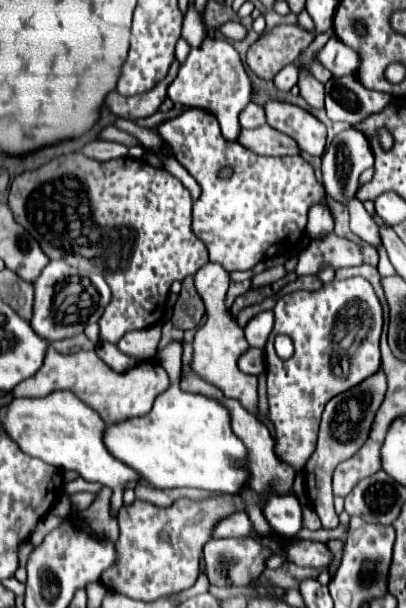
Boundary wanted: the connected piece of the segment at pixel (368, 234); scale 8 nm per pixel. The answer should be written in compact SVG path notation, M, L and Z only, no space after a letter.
M353 197L353 201L349 203L349 215L351 215L351 231L361 239L361 241L367 241L369 245L377 247L379 245L379 227L377 223L371 219L371 215L365 211L363 203Z

